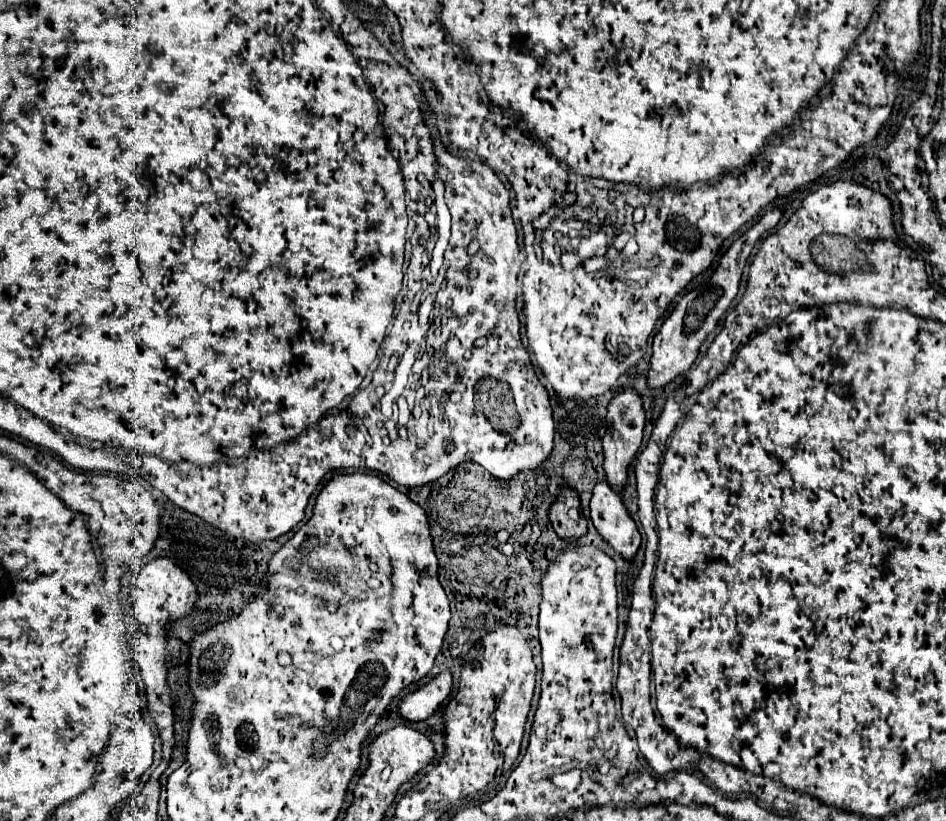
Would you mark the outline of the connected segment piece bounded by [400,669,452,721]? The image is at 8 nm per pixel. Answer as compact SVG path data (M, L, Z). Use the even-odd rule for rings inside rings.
M446 669L412 695L406 695L404 701L400 703L400 713L408 721L426 721L434 715L434 711L438 711L438 707L448 699L450 693L452 671Z

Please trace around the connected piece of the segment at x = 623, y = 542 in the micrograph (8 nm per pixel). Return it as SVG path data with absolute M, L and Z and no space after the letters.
M598 483L590 501L590 519L600 537L624 559L634 559L640 547L640 533L628 515L620 495L610 491L606 483Z

